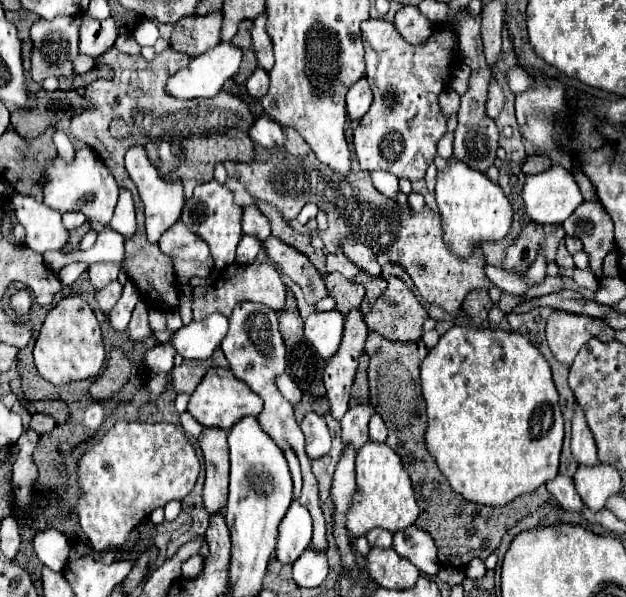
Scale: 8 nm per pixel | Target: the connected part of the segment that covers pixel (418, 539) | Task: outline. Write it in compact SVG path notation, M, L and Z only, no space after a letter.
M405 528L395 532L395 546L393 546L399 556L407 558L413 562L419 572L427 576L435 576L439 570L439 560L437 560L437 548L431 536L427 536L421 528Z

